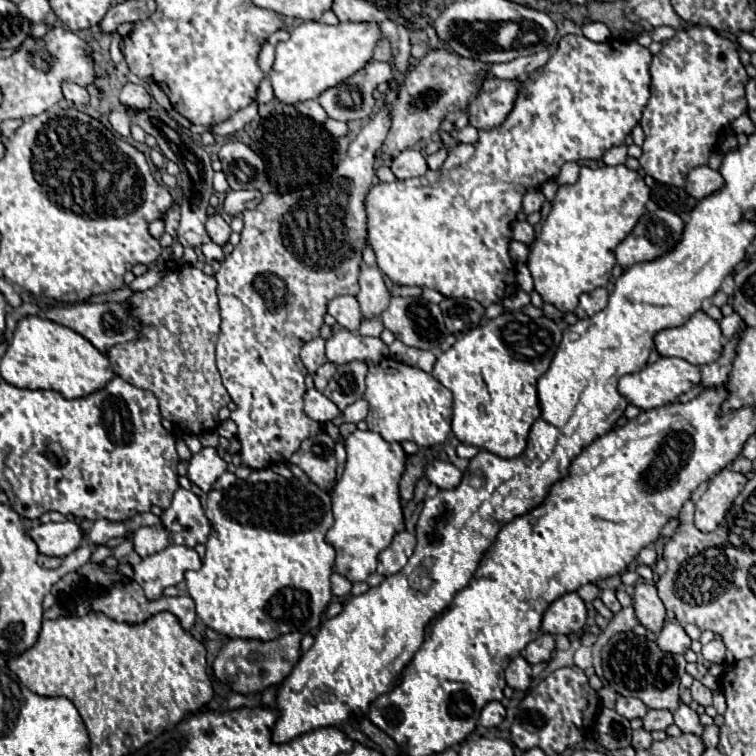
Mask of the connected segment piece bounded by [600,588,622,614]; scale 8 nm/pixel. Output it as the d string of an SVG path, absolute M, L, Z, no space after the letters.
M606 588L606 590L602 590L602 594L600 594L600 600L616 614L622 606L620 606L620 602L618 602L618 598L616 598L616 592L614 590L610 590L610 588Z

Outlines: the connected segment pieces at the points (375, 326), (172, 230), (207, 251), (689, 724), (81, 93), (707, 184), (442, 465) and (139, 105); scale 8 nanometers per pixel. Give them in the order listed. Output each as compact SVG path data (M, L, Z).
M374 318L372 322L362 322L362 326L360 326L358 332L360 332L362 336L380 336L382 330L384 330L382 322L380 322L378 318Z
M173 205L169 209L164 217L165 221L165 231L169 233L172 237L177 237L177 228L179 226L180 220L180 207L178 205Z
M214 242L204 244L204 246L202 246L202 254L206 256L206 262L212 262L212 260L222 260L222 258L224 258L222 248L220 248L218 244L214 244Z
M682 704L682 706L674 712L674 724L676 724L682 732L692 732L692 734L696 734L696 736L700 736L702 730L704 730L704 726L702 726L700 720L698 720L698 714L696 714L690 706L686 706L686 704Z
M66 84L68 90L62 90L64 92L64 98L74 102L74 104L88 104L90 102L90 94L86 92L86 88L78 86L78 84Z
M708 166L694 168L686 178L686 192L690 196L694 196L696 200L702 200L702 198L718 192L722 186L724 186L722 174Z
M434 460L428 468L426 468L426 478L428 482L436 484L438 488L456 488L460 484L462 472L452 464L452 462L442 462L442 460Z
M126 84L120 92L120 104L126 106L128 110L136 110L136 112L148 110L150 100L152 100L152 96L148 94L148 90L138 84Z

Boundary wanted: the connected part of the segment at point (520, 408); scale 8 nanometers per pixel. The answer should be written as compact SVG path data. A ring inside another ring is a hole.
M506 312L468 330L442 352L432 376L454 396L452 432L456 438L500 458L520 456L532 424L540 418L536 382L548 370L560 340L562 330L554 320Z

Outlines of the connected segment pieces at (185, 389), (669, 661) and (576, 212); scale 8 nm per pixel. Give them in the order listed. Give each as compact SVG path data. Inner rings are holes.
M178 266L170 274L166 274L154 288L138 292L128 300L132 306L132 314L136 314L142 322L142 334L136 342L114 346L108 352L108 360L112 370L122 376L126 382L132 382L138 388L152 390L160 400L162 418L170 420L186 434L200 436L218 428L218 410L228 406L228 392L222 386L220 372L214 360L216 336L220 332L220 310L216 302L216 278L206 276L196 266Z
M622 632L608 640L602 648L602 668L608 686L622 694L640 698L648 708L666 708L674 712L678 708L678 684L680 672L672 654L660 650L656 642L634 632Z
M624 164L596 166L596 168L580 166L578 182L564 184L558 188L548 218L542 224L536 246L528 256L528 268L534 278L534 288L542 296L542 300L554 304L562 312L574 312L582 292L606 286L608 278L612 276L612 268L616 266L614 250L632 232L638 218L644 214L648 198L650 198L650 188L646 186L644 178L636 170L626 168Z

